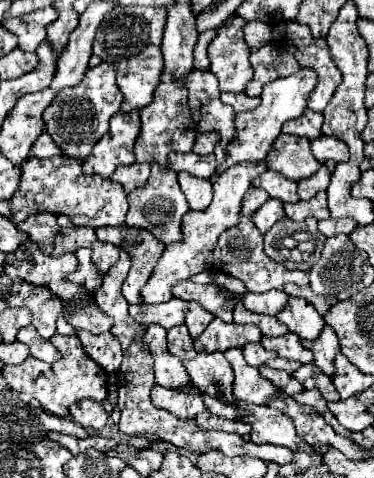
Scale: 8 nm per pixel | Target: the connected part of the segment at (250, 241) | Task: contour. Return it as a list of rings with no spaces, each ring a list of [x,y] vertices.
[[[250,188],[248,194],[244,194],[244,202],[242,202],[242,210],[240,210],[240,222],[228,230],[224,230],[224,234],[220,234],[220,240],[214,248],[214,264],[212,268],[216,272],[224,272],[228,276],[234,276],[238,280],[244,282],[248,292],[254,294],[262,294],[268,290],[280,290],[286,282],[304,286],[308,284],[308,274],[300,272],[300,270],[288,270],[284,266],[280,266],[278,262],[274,262],[272,258],[268,258],[262,250],[262,234],[256,230],[256,226],[252,224],[252,214],[269,199],[268,194],[264,194],[264,190],[260,188]]]

